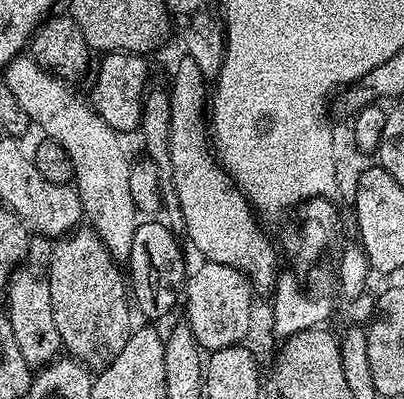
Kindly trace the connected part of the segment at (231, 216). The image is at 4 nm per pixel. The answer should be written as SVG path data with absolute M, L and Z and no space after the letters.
M186 54L181 58L173 72L173 88L168 93L171 99L173 184L177 187L179 203L186 218L185 236L205 255L202 257L206 261L239 270L249 277L254 289L272 289L279 275L277 252L272 242L261 233L253 205L221 167L213 151L211 128L207 123L207 81L203 70L194 58Z

